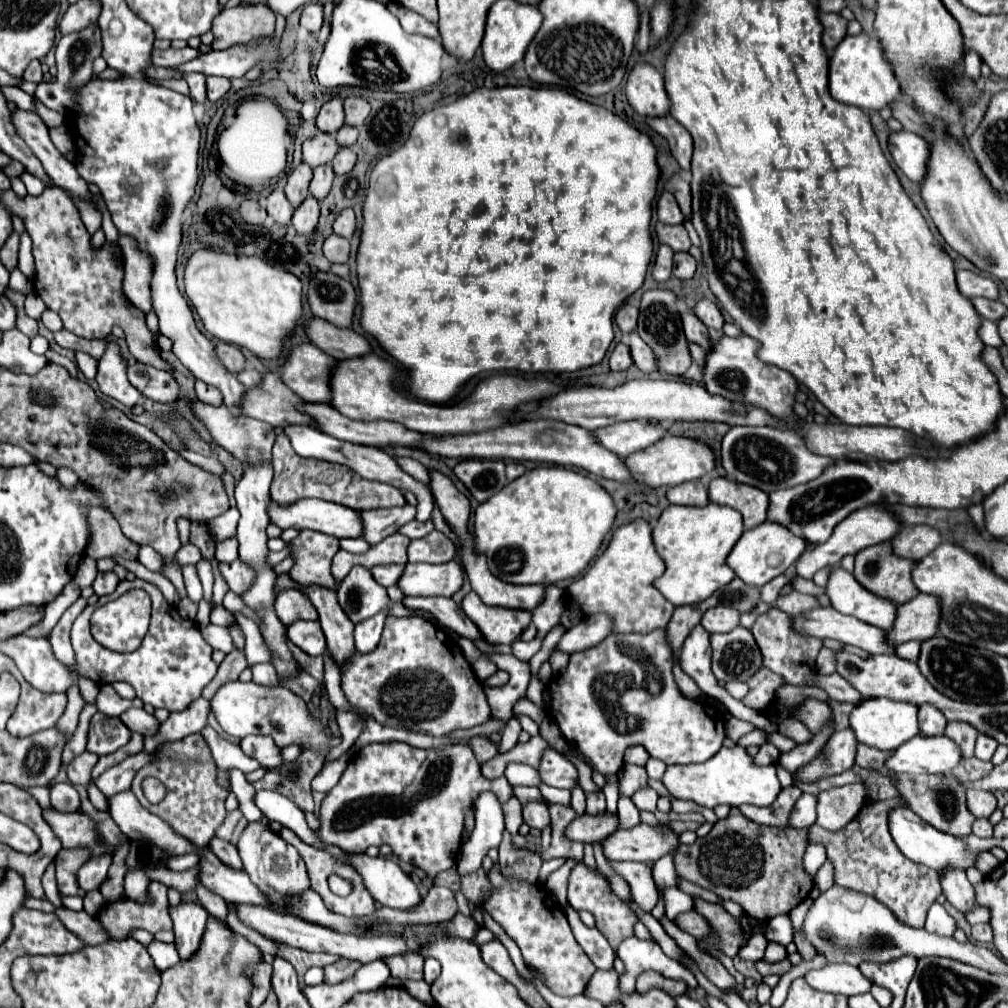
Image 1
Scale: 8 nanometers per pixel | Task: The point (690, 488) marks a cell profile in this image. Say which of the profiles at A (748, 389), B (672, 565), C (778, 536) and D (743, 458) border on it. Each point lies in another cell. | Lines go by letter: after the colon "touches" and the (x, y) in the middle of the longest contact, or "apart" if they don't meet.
A: apart
B: touches (688, 505)
C: apart
D: apart

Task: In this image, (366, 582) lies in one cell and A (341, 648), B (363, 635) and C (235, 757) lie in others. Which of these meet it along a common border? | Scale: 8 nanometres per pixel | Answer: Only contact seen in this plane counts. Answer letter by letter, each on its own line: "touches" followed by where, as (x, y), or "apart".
A: touches (343, 609)
B: touches (373, 615)
C: apart

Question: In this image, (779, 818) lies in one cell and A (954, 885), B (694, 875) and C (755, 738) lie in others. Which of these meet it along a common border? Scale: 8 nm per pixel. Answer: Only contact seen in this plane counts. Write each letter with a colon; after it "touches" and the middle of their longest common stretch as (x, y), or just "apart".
A: apart
B: touches (772, 826)
C: apart

